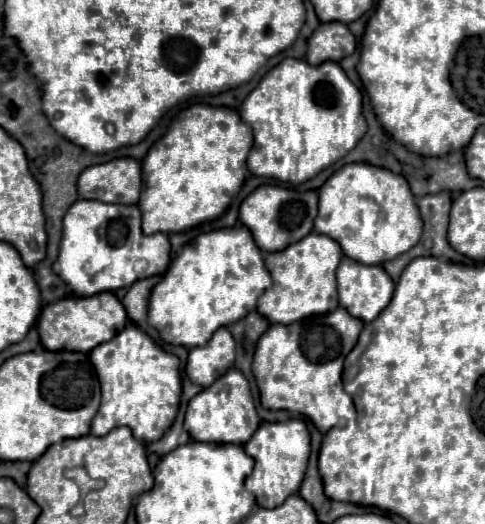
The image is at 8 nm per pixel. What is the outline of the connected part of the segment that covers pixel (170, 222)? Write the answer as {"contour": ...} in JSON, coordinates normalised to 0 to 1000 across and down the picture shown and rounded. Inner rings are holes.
{"contour":[[[396,200],[392,208],[375,212],[351,239],[346,254],[313,277],[293,307],[297,361],[285,387],[285,399],[293,403],[293,445],[375,445],[421,422],[449,418],[474,395],[478,380],[491,372],[511,338],[507,300],[515,292],[515,281],[520,246],[487,212],[433,200]]]}

